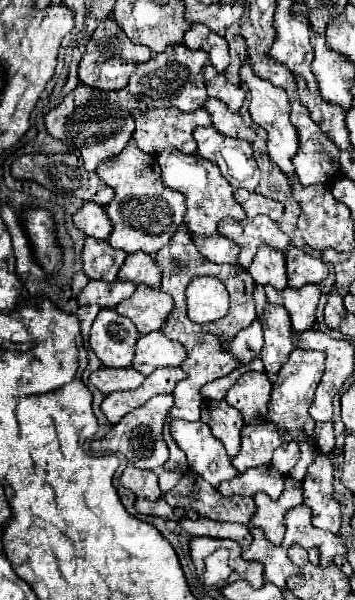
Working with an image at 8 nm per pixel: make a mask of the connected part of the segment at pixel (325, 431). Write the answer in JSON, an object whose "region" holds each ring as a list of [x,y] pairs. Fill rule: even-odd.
{"region":[[[316,422],[316,428],[314,428],[314,434],[316,434],[316,446],[324,452],[324,454],[330,454],[334,450],[334,428],[332,428],[332,422]]]}

